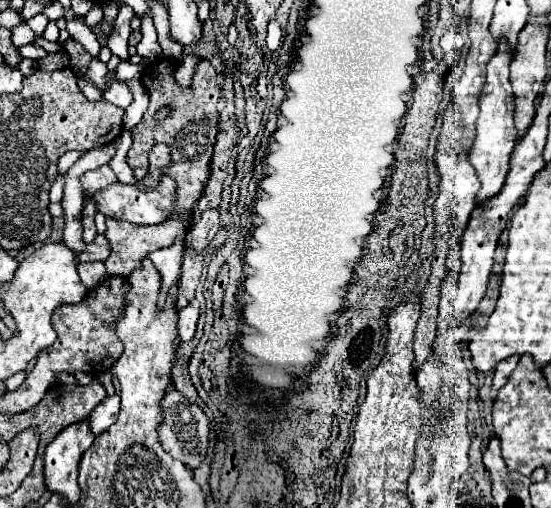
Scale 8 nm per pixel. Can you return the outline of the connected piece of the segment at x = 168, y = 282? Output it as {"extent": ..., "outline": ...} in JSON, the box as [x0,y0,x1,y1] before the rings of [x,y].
{"extent":[149,238,185,304],"outline":[[[177,238],[171,246],[159,248],[159,250],[155,250],[155,252],[149,254],[151,262],[153,262],[155,268],[161,272],[161,278],[163,278],[163,286],[161,286],[161,294],[159,294],[159,304],[165,302],[169,290],[171,290],[171,288],[177,284],[177,280],[179,280],[183,252],[185,252],[183,238]]]}

